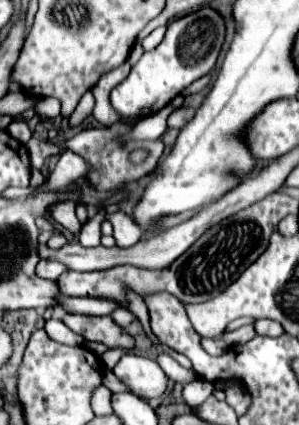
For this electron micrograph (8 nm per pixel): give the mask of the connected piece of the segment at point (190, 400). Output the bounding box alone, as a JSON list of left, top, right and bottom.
[184,379,214,407]

